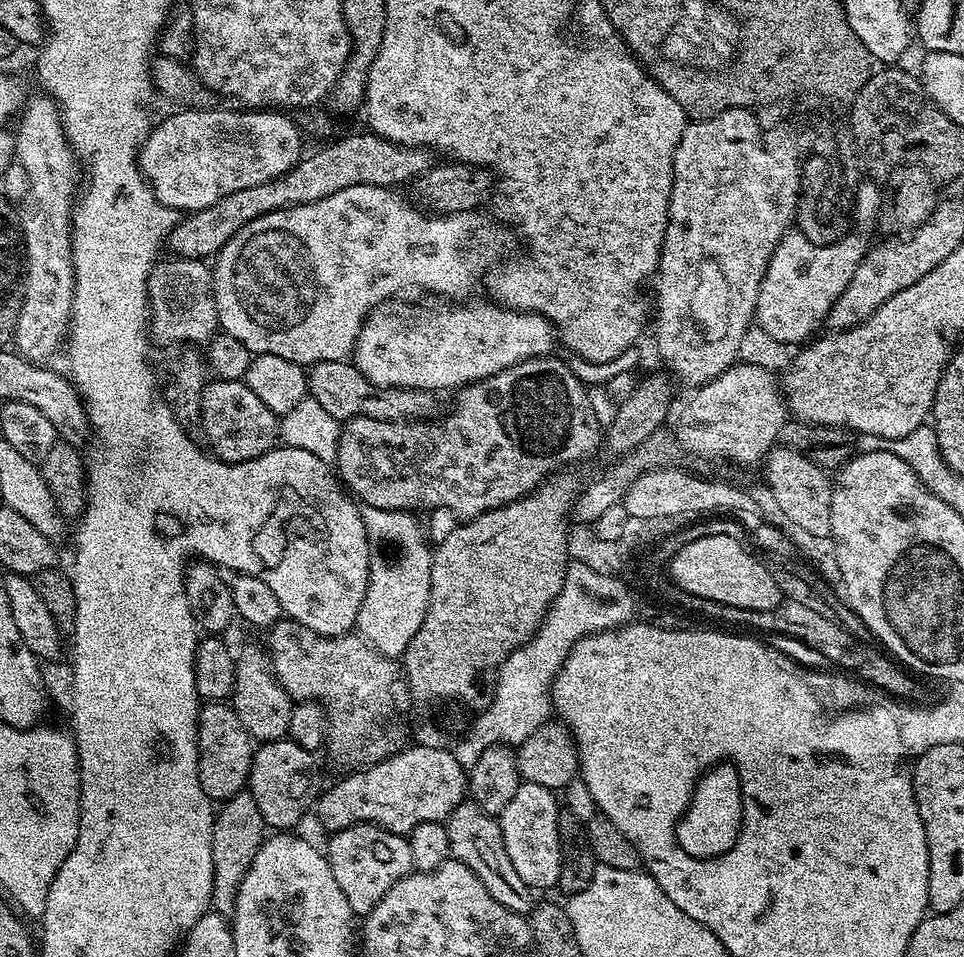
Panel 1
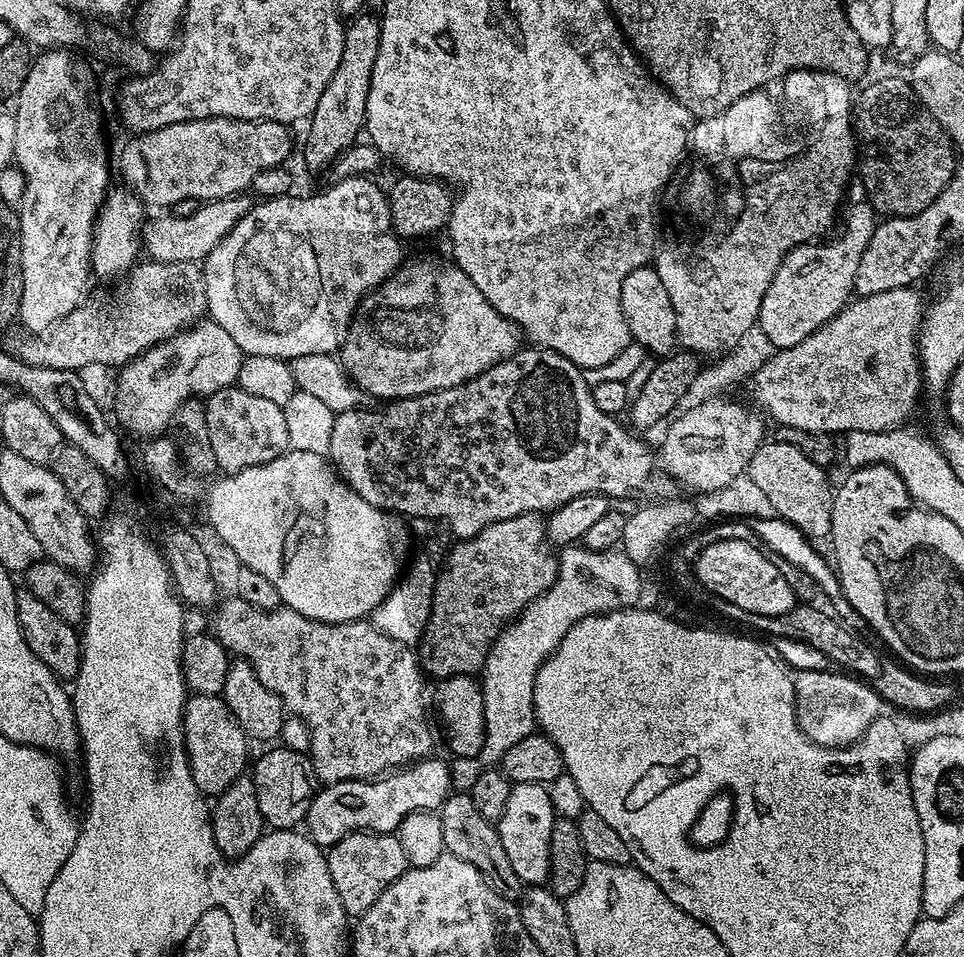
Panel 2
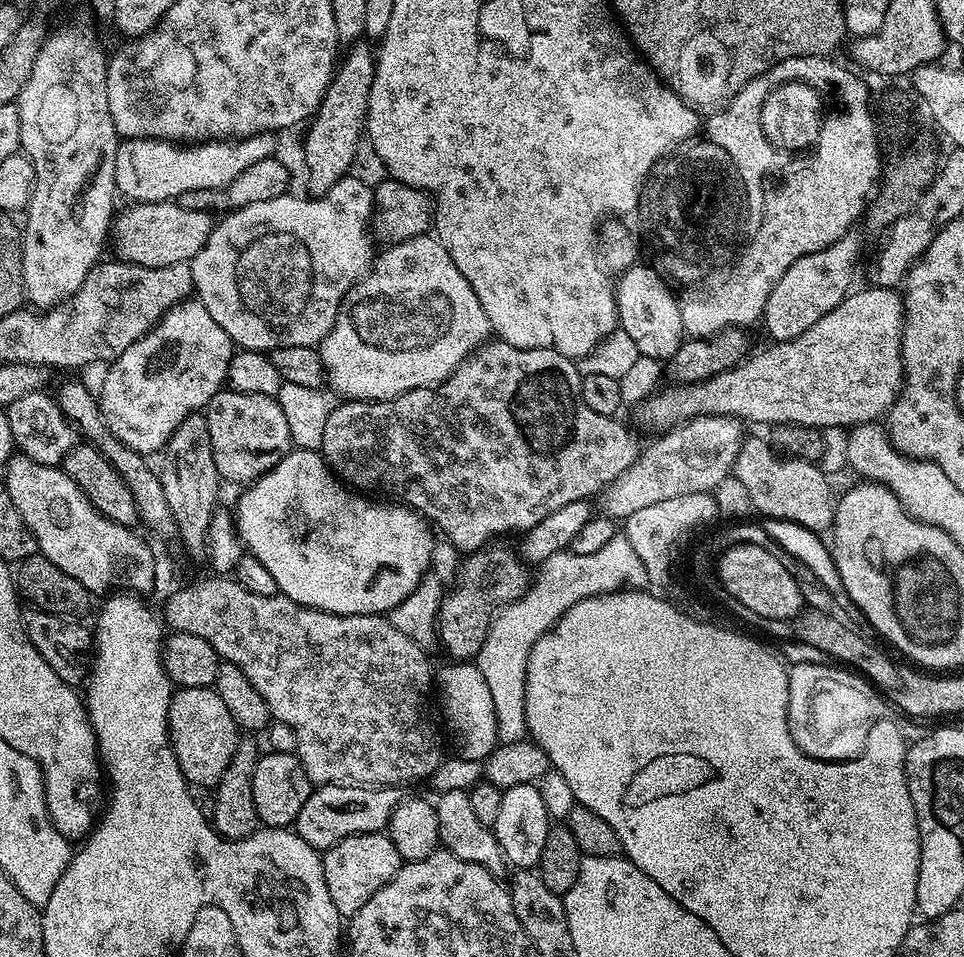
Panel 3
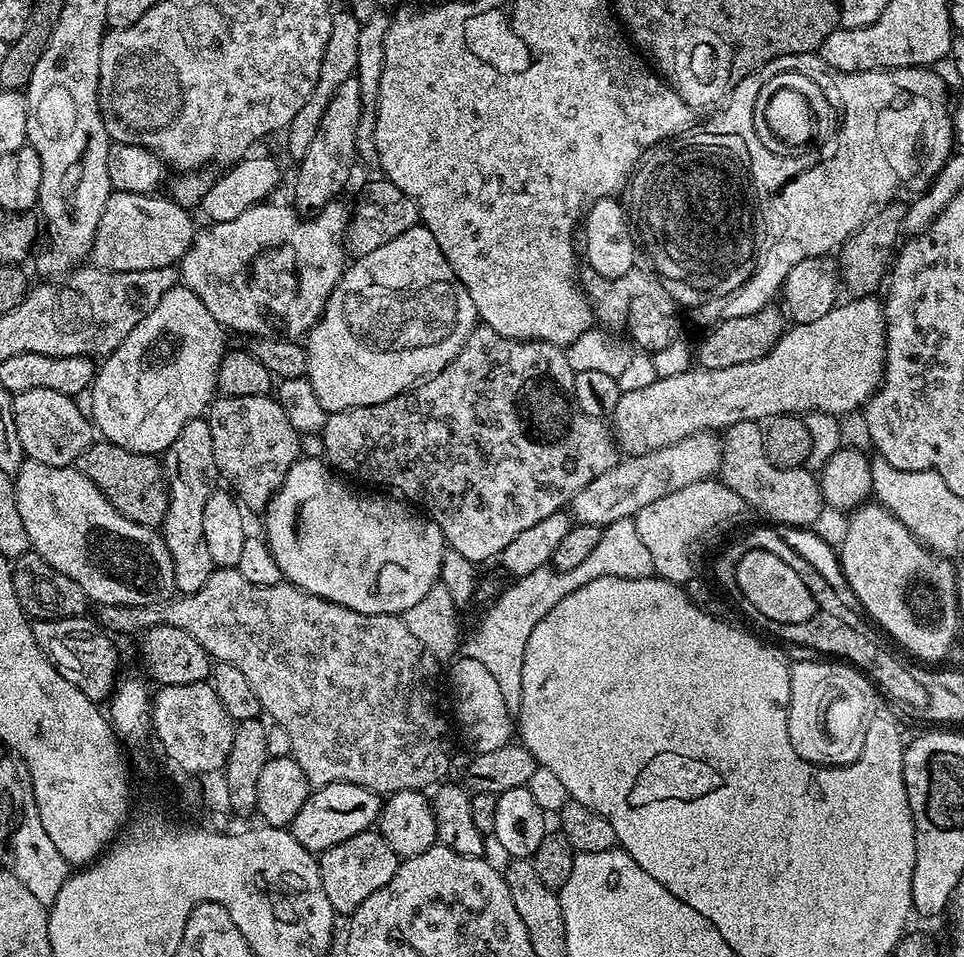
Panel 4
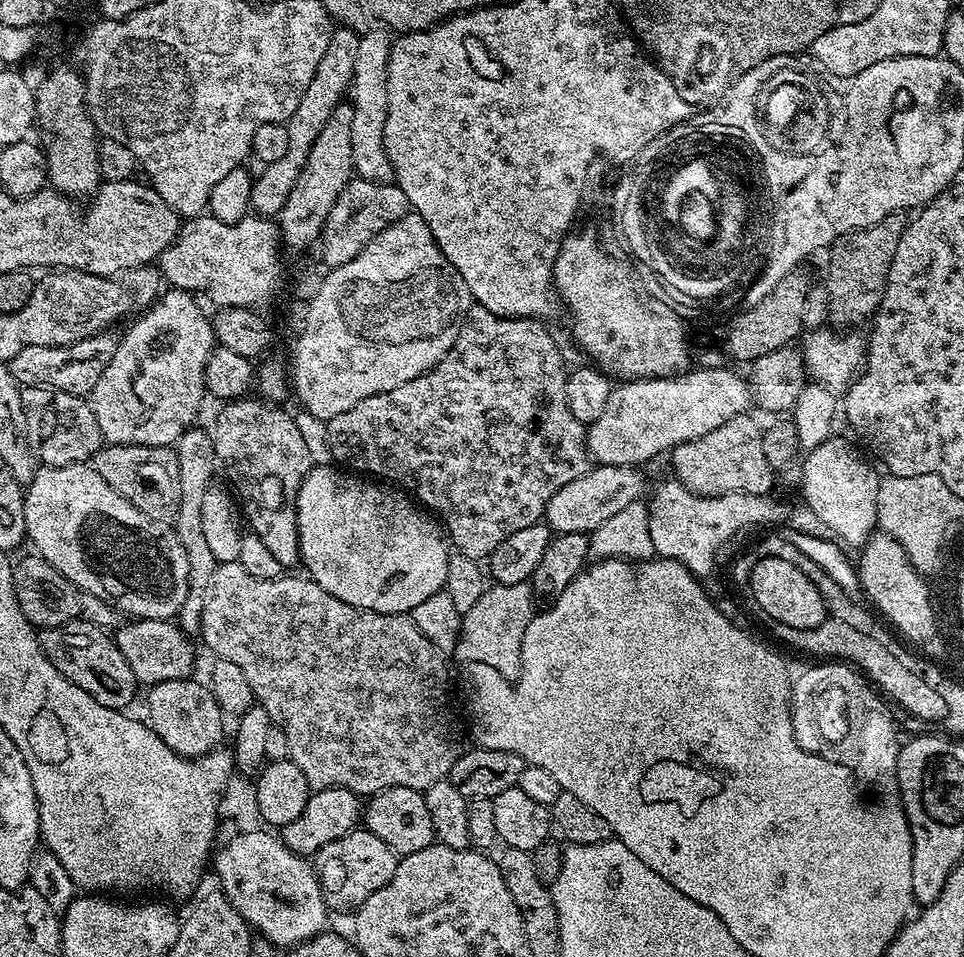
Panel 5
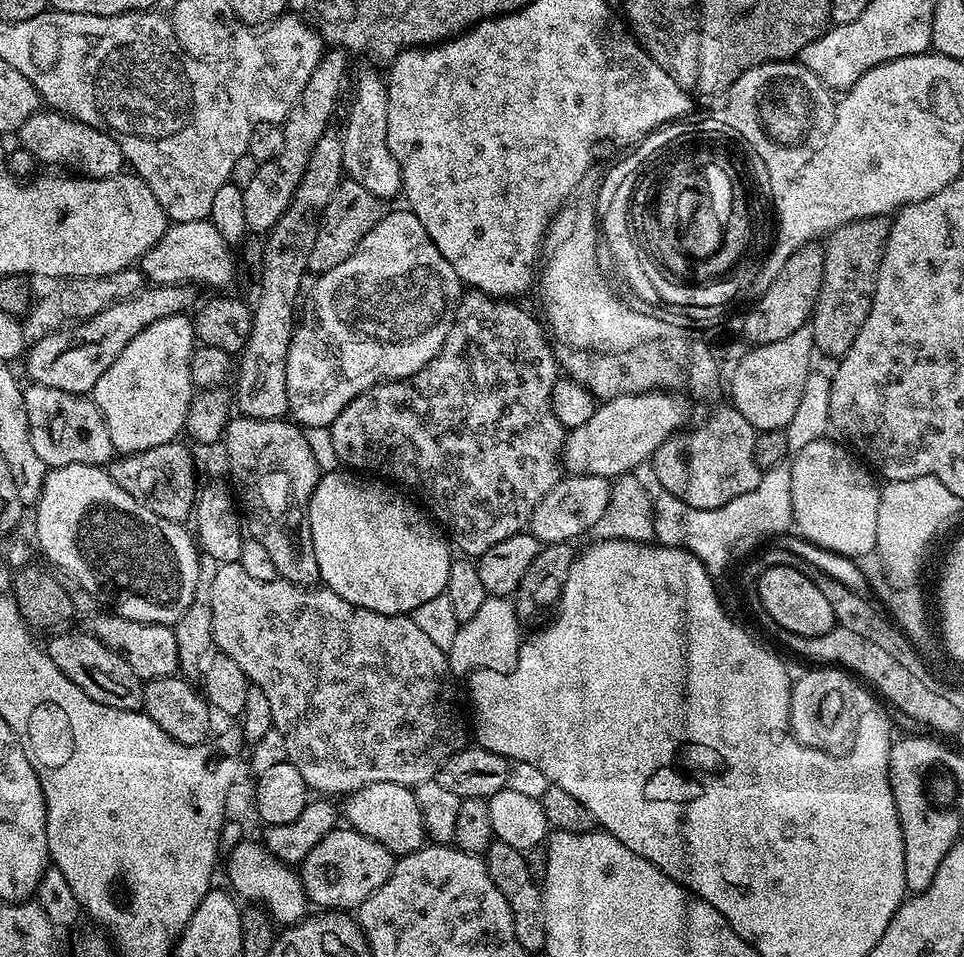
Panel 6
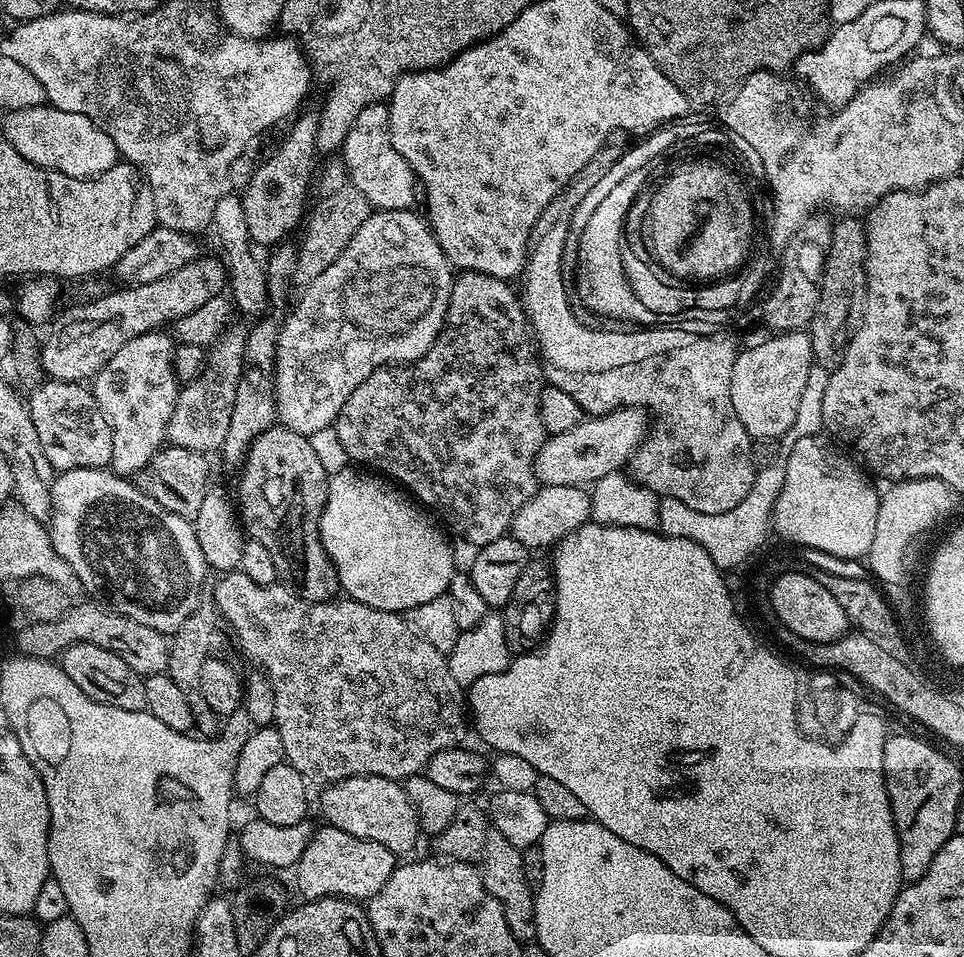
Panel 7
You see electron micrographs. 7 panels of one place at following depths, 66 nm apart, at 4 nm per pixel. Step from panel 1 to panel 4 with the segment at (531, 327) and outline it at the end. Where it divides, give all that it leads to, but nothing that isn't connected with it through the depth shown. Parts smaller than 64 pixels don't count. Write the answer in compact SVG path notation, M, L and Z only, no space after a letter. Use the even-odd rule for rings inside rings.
M419 222L412 228L403 231L392 241L386 242L384 246L379 246L378 250L373 250L364 257L355 257L345 267L344 273L340 276L340 281L334 286L334 290L326 302L324 313L320 315L316 325L306 334L306 351L308 353L306 379L311 389L314 390L314 398L318 398L318 402L321 403L327 413L350 410L358 406L374 406L378 402L386 402L410 388L415 388L417 384L437 376L454 359L458 350L462 350L466 338L470 338L470 334L477 327L476 307L474 302L470 302L470 294L466 290L466 286L462 286L458 274L454 274L450 262L446 262L446 254L442 254L438 242L434 242L434 234L430 234L430 230Z

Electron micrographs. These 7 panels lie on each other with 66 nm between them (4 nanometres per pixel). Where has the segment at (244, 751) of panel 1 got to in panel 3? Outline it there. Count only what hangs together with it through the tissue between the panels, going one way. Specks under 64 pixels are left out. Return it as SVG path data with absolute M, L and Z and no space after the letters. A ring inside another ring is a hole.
M215 687L181 688L173 691L168 727L178 766L189 785L197 789L215 789L226 774L226 768L230 766L230 760L234 758L236 747L242 739L241 729L236 727L234 718L230 718L230 710L226 710L222 698L218 698Z

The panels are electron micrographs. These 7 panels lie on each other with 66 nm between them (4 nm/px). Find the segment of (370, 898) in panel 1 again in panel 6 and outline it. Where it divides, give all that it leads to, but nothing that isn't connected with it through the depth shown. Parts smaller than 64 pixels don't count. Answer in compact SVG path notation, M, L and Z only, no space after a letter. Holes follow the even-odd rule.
M337 826L333 832L326 834L326 838L322 838L322 842L318 842L318 846L314 846L314 850L310 850L310 854L306 854L306 858L298 865L298 875L304 887L304 893L308 895L309 905L315 906L320 910L356 910L359 909L362 902L366 902L366 898L370 898L370 894L374 894L374 890L378 890L378 886L382 886L382 882L386 882L386 878L390 878L393 863L392 852L386 850L386 846L374 842L374 838L366 838L366 834L355 832L353 828L347 826Z

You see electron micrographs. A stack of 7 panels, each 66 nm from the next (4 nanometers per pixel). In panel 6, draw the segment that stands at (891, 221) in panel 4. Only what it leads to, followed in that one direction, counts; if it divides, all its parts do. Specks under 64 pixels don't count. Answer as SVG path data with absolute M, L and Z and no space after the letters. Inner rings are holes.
M887 215L871 216L838 226L824 240L822 286L810 321L812 343L819 355L821 352L824 356L843 358L850 346L854 346L854 338L858 338L858 330L862 330L862 322L866 322L870 314L876 275L884 253L884 243L888 241L889 227Z

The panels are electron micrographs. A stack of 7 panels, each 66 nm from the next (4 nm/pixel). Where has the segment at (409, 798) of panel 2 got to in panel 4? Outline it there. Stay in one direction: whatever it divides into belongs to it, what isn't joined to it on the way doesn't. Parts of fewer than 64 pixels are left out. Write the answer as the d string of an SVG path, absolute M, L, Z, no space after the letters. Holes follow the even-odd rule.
M334 782L309 791L302 810L298 810L298 814L292 819L290 831L294 838L298 838L298 842L302 842L306 851L319 854L330 850L330 846L338 846L338 842L346 842L346 838L354 838L354 834L369 831L379 821L381 807L381 797L372 789L363 788L350 782Z

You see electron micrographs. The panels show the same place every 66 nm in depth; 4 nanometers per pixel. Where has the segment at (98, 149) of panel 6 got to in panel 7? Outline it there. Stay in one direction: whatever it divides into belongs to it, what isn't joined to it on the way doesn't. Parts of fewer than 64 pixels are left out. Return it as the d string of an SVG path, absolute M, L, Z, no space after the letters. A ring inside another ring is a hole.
M45 102L33 108L8 112L5 117L2 131L10 146L14 146L22 158L48 172L61 172L70 178L88 180L110 170L121 159L114 138L110 138L106 130L94 126L94 122L81 112L58 110Z

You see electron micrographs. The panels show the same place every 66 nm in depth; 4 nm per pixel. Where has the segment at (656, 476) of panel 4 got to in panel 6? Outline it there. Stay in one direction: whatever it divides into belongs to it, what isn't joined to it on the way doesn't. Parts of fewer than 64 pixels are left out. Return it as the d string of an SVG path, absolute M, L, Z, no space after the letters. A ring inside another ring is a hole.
M565 475L548 491L546 498L538 502L532 512L530 531L541 545L575 541L575 536L580 536L583 532L591 533L594 522L598 522L598 518L602 518L602 513L606 511L611 493L609 477Z

